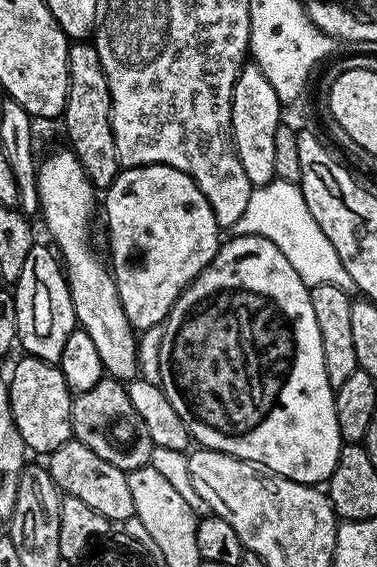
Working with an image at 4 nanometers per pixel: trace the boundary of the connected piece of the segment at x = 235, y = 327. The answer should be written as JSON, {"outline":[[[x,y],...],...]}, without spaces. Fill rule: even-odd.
{"outline":[[[233,235],[233,240],[225,239],[211,262],[197,274],[184,288],[184,293],[176,299],[162,325],[162,350],[158,354],[160,363],[160,388],[170,405],[177,410],[181,420],[188,427],[191,439],[199,447],[215,452],[225,452],[240,460],[259,464],[275,476],[285,476],[299,484],[320,486],[332,475],[342,447],[338,418],[336,417],[336,397],[330,382],[326,382],[326,362],[322,358],[322,334],[318,334],[318,321],[314,318],[314,306],[310,306],[310,288],[304,279],[286,262],[286,254],[261,236]]]}

